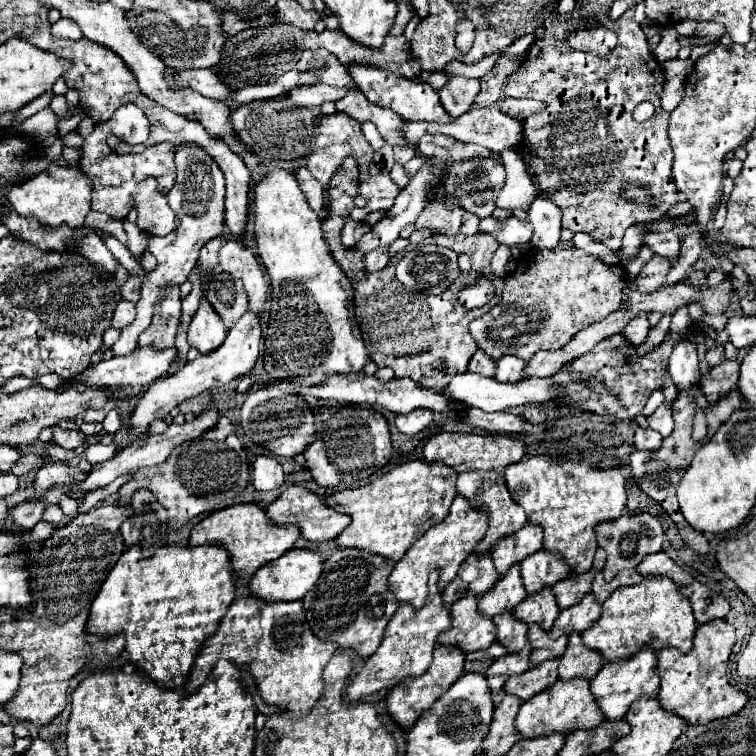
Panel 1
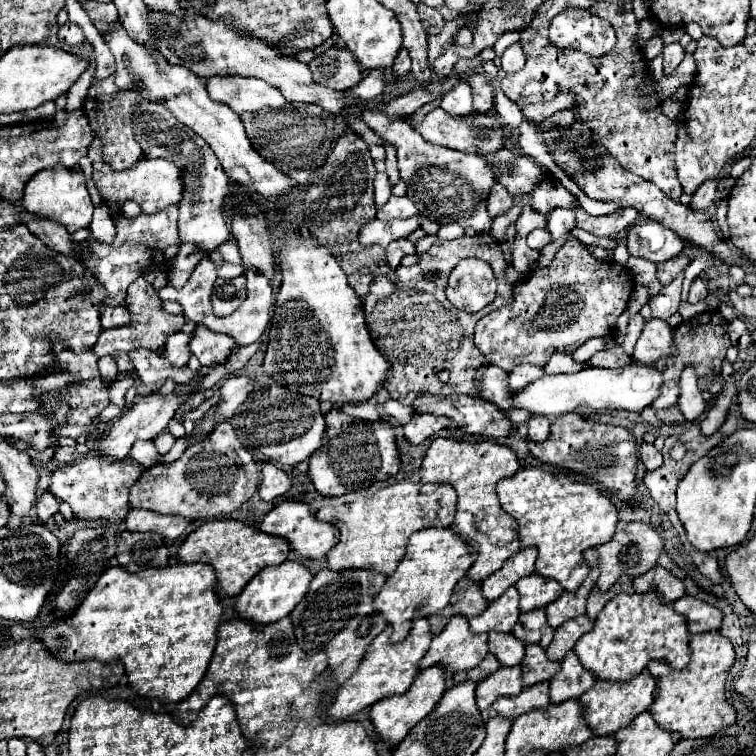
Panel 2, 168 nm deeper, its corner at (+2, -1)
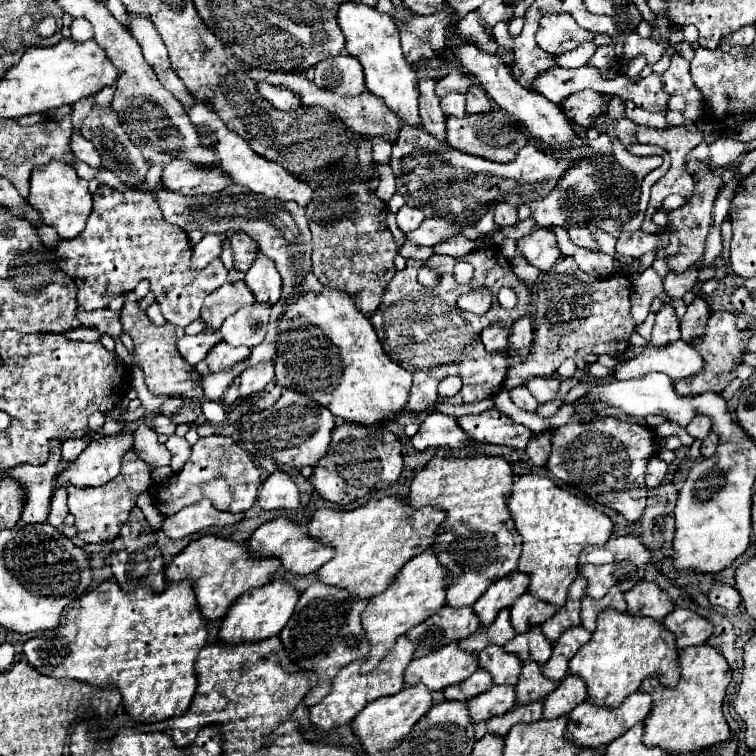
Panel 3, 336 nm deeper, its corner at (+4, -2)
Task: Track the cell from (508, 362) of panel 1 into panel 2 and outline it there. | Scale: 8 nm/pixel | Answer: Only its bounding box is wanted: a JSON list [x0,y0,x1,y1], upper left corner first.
[509,365,545,391]

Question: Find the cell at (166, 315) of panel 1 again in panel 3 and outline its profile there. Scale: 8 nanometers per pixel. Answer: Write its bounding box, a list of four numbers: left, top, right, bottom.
[191,234,225,270]

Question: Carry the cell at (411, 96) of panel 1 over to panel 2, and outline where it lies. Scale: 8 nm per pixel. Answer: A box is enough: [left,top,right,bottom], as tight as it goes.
[411,107,505,153]

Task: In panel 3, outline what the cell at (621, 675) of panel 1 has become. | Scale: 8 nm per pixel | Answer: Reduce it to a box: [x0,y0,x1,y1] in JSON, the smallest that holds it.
[567,690,651,748]

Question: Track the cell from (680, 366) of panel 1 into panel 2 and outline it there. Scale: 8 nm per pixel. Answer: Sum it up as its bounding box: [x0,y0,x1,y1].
[679,369,707,423]

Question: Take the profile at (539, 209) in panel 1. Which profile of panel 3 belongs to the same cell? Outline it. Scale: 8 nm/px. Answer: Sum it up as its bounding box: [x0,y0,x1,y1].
[567,226,597,250]

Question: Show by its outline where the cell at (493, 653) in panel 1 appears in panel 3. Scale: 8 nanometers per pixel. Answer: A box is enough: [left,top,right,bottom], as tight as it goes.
[443,668,493,700]

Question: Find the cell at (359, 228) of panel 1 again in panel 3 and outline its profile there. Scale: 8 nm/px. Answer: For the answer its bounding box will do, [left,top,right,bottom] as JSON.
[405,218,459,246]

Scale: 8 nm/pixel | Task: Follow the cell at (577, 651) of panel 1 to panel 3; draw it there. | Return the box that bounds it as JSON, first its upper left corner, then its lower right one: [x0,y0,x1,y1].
[543,674,587,720]

